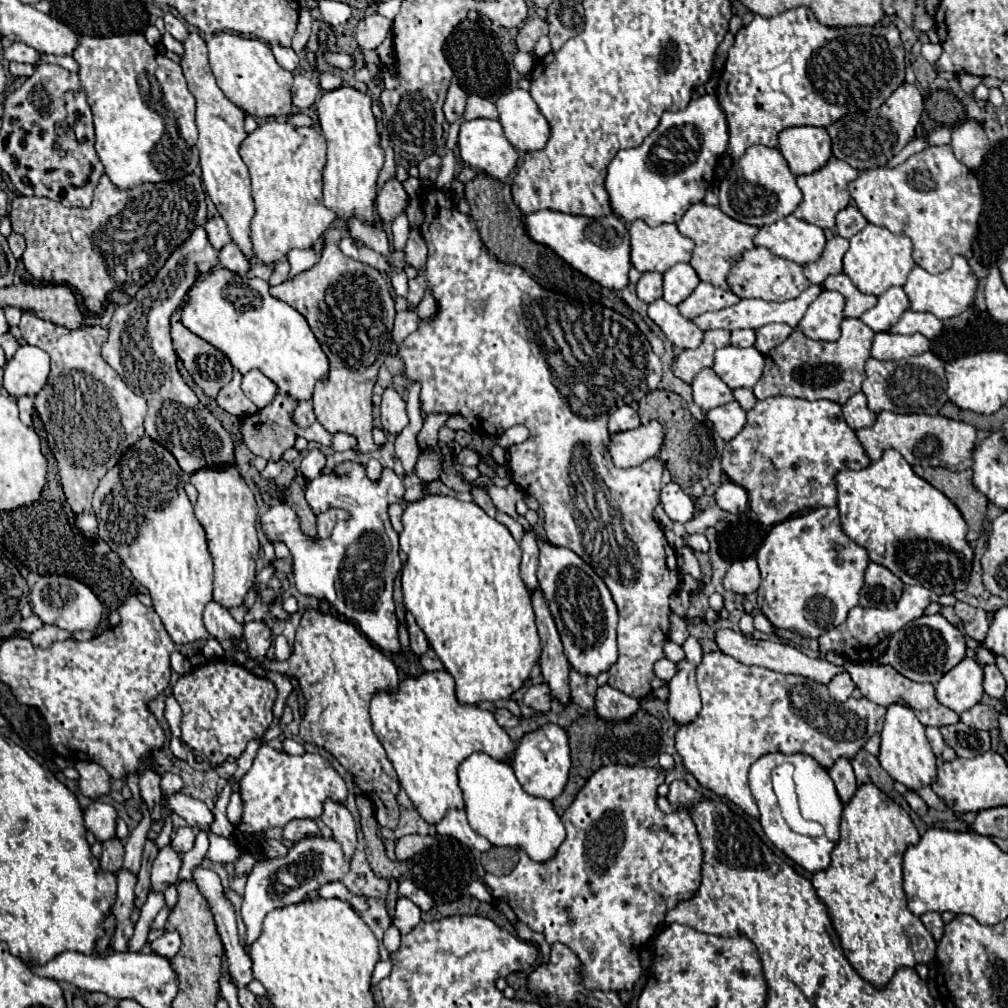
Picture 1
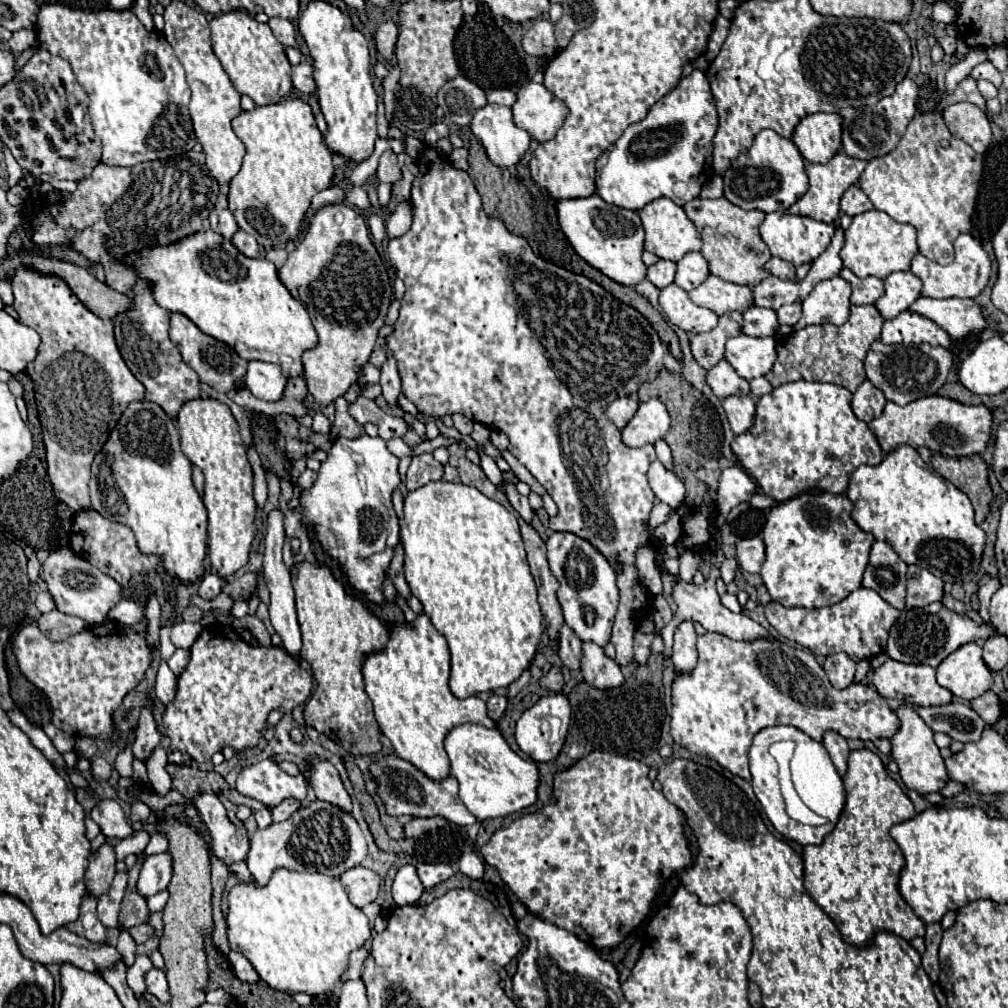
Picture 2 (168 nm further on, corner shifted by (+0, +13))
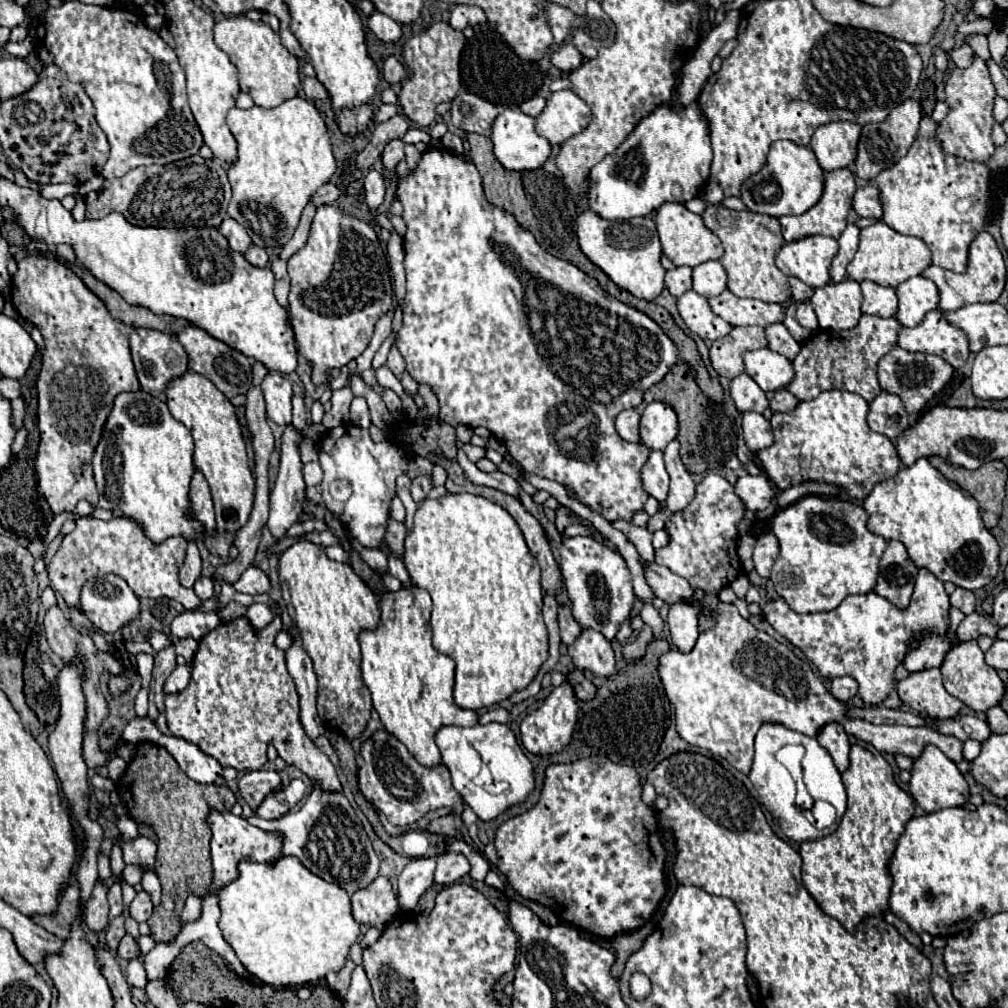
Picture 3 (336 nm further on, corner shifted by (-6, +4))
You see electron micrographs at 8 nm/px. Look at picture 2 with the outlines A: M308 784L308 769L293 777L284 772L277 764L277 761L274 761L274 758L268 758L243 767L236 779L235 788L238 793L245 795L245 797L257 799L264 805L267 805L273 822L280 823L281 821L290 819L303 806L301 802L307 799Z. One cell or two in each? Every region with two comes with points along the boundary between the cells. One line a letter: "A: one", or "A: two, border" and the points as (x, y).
A: two, border (301, 801), (293, 797), (285, 798), (269, 808)

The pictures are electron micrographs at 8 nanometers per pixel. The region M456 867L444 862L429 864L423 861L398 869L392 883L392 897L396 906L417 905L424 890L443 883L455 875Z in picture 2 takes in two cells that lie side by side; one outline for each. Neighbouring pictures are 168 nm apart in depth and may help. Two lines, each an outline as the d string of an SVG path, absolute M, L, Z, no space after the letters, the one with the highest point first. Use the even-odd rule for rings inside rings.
M420 861L415 863L415 868L425 890L431 890L435 885L443 883L448 880L448 878L452 877L452 875L455 875L457 871L456 867L444 862L429 864Z
M415 863L400 867L395 876L391 894L396 906L417 905L425 887L416 873Z

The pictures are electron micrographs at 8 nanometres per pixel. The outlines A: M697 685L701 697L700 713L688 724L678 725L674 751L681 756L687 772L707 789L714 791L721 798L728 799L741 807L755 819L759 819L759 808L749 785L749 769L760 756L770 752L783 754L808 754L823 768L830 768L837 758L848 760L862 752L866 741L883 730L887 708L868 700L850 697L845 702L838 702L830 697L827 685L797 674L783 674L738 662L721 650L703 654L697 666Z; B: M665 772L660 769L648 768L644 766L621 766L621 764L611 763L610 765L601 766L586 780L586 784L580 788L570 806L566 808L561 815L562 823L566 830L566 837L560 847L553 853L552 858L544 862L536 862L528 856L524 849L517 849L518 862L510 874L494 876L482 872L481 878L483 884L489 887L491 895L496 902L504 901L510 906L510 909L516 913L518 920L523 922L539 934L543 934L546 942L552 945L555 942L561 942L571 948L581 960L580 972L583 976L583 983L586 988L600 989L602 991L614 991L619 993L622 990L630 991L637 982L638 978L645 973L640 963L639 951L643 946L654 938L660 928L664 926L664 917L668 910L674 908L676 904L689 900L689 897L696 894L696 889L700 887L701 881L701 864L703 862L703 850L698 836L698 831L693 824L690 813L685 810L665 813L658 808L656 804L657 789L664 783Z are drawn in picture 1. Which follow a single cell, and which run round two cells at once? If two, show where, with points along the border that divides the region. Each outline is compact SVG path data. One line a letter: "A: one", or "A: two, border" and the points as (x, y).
A: one
B: one

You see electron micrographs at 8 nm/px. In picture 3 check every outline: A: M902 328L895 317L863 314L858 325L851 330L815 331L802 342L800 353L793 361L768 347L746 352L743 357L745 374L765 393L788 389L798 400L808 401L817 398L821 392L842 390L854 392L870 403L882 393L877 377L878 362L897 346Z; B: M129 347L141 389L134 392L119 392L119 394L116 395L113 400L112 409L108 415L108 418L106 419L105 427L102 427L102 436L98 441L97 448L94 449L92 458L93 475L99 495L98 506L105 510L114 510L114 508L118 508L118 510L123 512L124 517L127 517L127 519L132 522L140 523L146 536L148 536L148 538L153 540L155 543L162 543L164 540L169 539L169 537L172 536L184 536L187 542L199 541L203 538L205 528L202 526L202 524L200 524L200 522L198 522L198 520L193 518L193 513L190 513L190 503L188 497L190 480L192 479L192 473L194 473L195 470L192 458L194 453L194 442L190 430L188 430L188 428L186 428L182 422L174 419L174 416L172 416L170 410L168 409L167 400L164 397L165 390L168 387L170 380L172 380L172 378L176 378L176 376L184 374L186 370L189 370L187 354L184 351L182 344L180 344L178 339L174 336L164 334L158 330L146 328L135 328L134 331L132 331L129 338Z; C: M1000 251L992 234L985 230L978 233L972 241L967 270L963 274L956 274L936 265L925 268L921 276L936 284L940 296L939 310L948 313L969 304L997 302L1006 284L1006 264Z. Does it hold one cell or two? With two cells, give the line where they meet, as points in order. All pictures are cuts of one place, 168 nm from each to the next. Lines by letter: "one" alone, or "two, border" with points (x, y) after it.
A: two, border (792, 361), (794, 376), (787, 388)
B: two, border (140, 389), (152, 395), (163, 396)
C: one

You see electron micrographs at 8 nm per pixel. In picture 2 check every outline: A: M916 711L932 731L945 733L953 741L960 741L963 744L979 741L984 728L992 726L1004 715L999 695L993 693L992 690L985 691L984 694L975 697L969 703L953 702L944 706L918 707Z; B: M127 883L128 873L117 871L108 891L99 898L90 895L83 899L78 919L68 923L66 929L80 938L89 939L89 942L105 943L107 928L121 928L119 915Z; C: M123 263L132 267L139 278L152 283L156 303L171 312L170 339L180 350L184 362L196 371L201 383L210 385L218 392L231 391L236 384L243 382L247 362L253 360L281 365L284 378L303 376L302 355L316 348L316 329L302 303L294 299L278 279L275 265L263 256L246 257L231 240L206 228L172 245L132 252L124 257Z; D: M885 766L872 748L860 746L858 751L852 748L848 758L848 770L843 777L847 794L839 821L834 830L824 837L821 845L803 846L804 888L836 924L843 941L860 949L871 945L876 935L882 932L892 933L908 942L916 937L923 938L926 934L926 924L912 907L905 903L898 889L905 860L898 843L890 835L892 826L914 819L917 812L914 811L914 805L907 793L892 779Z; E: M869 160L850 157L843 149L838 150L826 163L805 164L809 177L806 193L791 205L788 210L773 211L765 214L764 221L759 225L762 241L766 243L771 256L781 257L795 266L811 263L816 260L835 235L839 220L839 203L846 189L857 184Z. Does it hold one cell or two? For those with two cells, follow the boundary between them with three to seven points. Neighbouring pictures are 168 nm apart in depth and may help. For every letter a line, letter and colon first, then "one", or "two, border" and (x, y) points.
A: two, border (968, 703), (977, 714), (987, 725)
B: two, border (97, 898), (97, 918), (107, 927)
C: two, border (171, 312), (181, 312), (202, 331), (227, 343), (246, 362)
D: one
E: two, border (786, 210), (809, 216), (831, 224)

